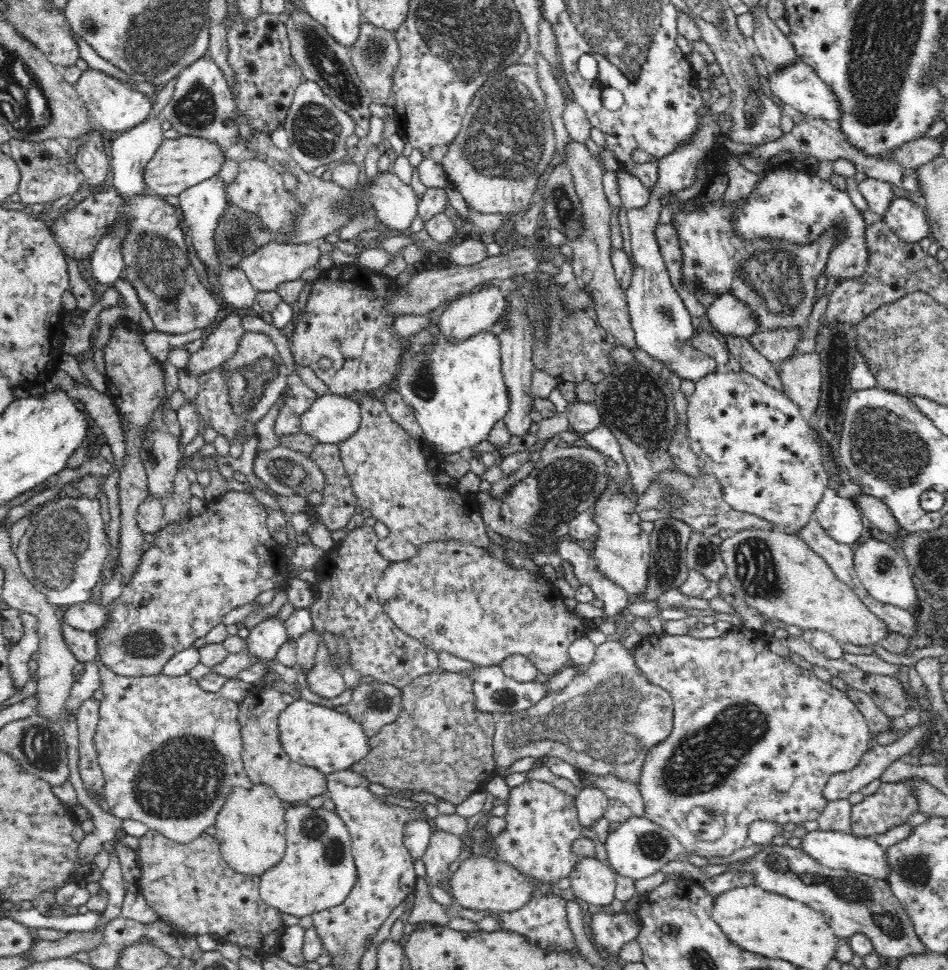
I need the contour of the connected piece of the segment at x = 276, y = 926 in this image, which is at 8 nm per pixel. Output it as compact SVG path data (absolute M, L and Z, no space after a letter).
M148 829L142 838L139 838L140 844L138 844L138 848L135 850L137 853L139 863L140 863L140 878L136 880L140 893L144 895L146 902L150 905L158 916L163 916L163 918L167 918L168 920L172 920L174 924L179 926L179 932L188 933L193 935L201 935L201 934L216 934L220 940L227 940L230 943L234 943L239 947L250 947L255 948L261 954L270 953L276 950L279 944L279 940L285 929L282 925L280 925L280 915L281 912L268 906L259 895L259 882L260 879L258 876L248 876L246 874L240 874L235 870L230 868L230 865L224 860L222 854L219 850L219 843L217 839L212 836L208 836L204 831L200 837L197 837L196 840L190 842L189 844L181 844L168 838L165 838L163 834L157 833L156 831Z

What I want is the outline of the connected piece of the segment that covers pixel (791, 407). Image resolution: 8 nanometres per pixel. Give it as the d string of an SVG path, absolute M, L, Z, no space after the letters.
M722 368L718 372L708 374L708 376L696 382L695 391L691 396L688 396L687 400L687 427L691 449L704 461L706 466L705 472L714 475L719 484L722 485L725 502L740 513L754 514L772 522L772 524L776 525L777 530L794 535L813 516L816 504L820 502L829 479L823 467L819 446L813 437L814 433L811 431L809 423L800 414L799 407L787 395L780 394L780 391L774 390L759 379L756 379L756 377L743 371L740 373L730 372L728 374Z

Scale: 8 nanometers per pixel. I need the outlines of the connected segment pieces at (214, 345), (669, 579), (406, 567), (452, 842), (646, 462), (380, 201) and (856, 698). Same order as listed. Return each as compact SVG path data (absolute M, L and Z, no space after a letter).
M230 313L218 323L218 327L204 337L203 347L197 353L192 353L189 366L184 371L200 376L235 356L242 336L247 332L242 318L239 313Z
M668 517L657 518L653 521L653 529L649 534L652 558L648 570L650 571L650 580L648 580L646 596L642 596L641 600L653 601L661 594L664 594L664 591L680 587L688 580L690 569L685 558L687 556L687 544L693 532L693 528L682 519Z
M461 540L430 541L414 558L392 561L377 582L377 597L396 626L434 652L448 652L486 668L499 666L510 656L523 656L546 676L554 676L570 664L569 646L593 630L590 619L570 609L565 597L540 569L540 575L524 566L500 560L484 547Z
M443 830L432 831L430 847L424 856L431 888L446 890L452 878L451 865L460 860L461 847L465 840L459 835L451 835Z
M638 362L619 364L612 377L595 386L595 403L601 414L601 424L620 443L630 471L632 492L638 497L648 492L664 470L675 472L678 469L668 453L679 420L672 396L672 389L666 387L659 372L648 370Z
M382 172L371 188L378 225L392 234L403 233L411 226L417 209L411 186L404 185L392 172Z
M848 687L843 693L864 716L868 724L871 739L875 744L878 744L875 740L881 734L895 734L898 740L909 734L910 729L908 725L904 724L901 719L890 717L886 712L880 711L870 695L852 687Z

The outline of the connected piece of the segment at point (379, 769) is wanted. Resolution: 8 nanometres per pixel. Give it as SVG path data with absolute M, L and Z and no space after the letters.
M435 671L413 678L401 691L399 718L369 738L371 754L352 766L351 771L389 789L430 792L454 806L466 802L472 794L484 790L487 783L498 775L493 746L497 721L492 715L474 711L471 692L469 678L456 672Z

